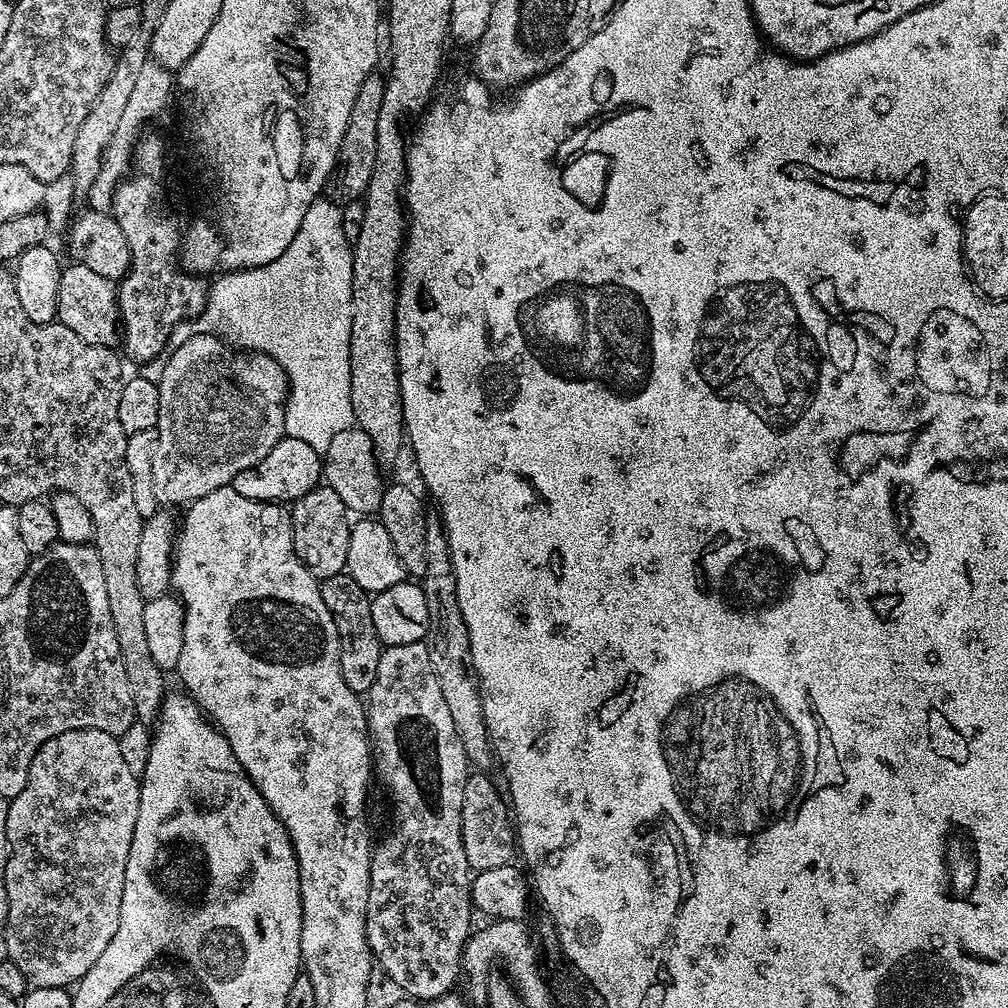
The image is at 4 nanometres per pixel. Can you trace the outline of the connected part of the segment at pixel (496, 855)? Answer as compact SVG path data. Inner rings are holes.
M473 771L464 787L460 829L462 830L462 846L466 850L469 869L485 872L503 868L511 861L508 859L511 858L512 852L514 856L517 842L509 805L502 795L501 789L499 792L495 782L483 771Z

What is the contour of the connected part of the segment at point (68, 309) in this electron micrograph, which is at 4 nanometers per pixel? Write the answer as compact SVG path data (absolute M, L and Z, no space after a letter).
M79 262L65 267L60 273L58 282L58 306L56 320L66 325L82 342L87 344L115 345L118 340L118 321L120 320L117 304L117 285L111 280L102 278L102 274L94 274L90 266Z

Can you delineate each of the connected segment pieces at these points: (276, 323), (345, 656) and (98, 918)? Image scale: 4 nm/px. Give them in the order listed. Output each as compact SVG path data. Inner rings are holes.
M317 198L306 210L306 218L302 218L302 226L298 226L298 234L294 234L294 242L286 246L286 251L274 262L257 268L243 268L241 272L226 272L215 277L216 281L210 284L210 312L216 320L224 319L230 335L236 339L237 349L251 350L256 354L273 356L279 364L280 369L286 373L288 378L288 399L284 409L284 431L289 436L306 442L306 446L314 446L318 453L328 449L334 434L342 434L342 430L353 427L352 403L350 402L350 306L352 305L352 244L348 242L346 234L343 233L343 218L341 216L341 205L331 204L325 198Z
M347 574L320 581L320 593L322 602L326 602L326 610L330 610L330 618L334 618L334 630L338 630L342 682L357 694L366 694L370 686L374 686L374 678L378 678L378 658L382 651L378 630L374 630L369 593L364 592L362 586Z
M89 728L70 730L50 738L34 754L26 787L8 801L8 861L2 878L8 899L8 917L2 930L6 956L22 970L32 988L75 985L102 958L110 938L118 934L126 862L130 842L134 842L139 805L138 774L126 766L117 737Z

